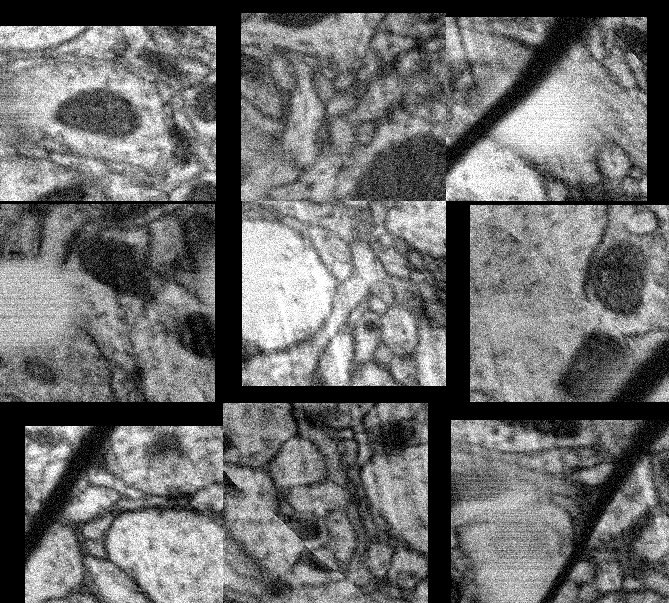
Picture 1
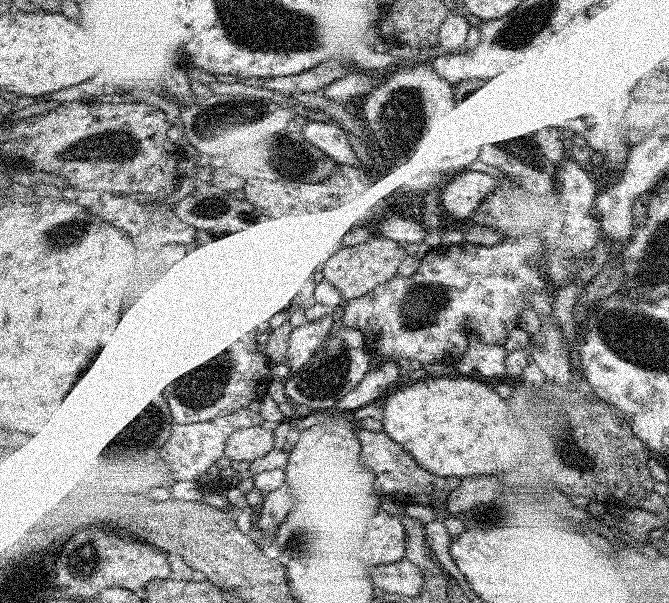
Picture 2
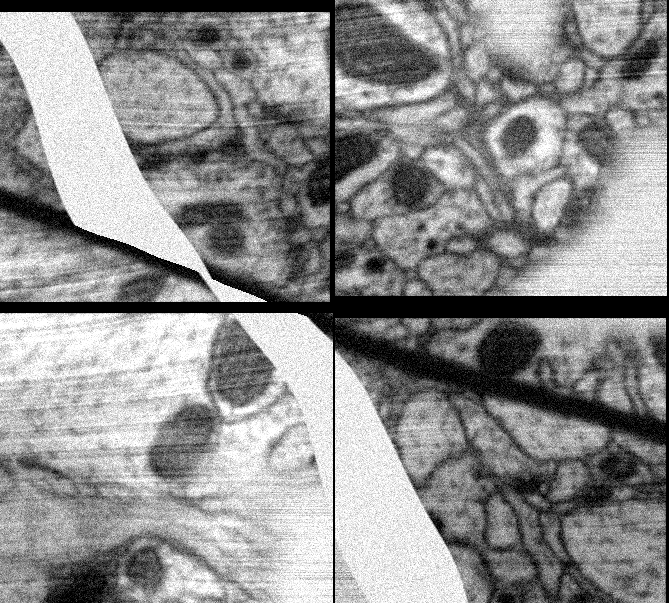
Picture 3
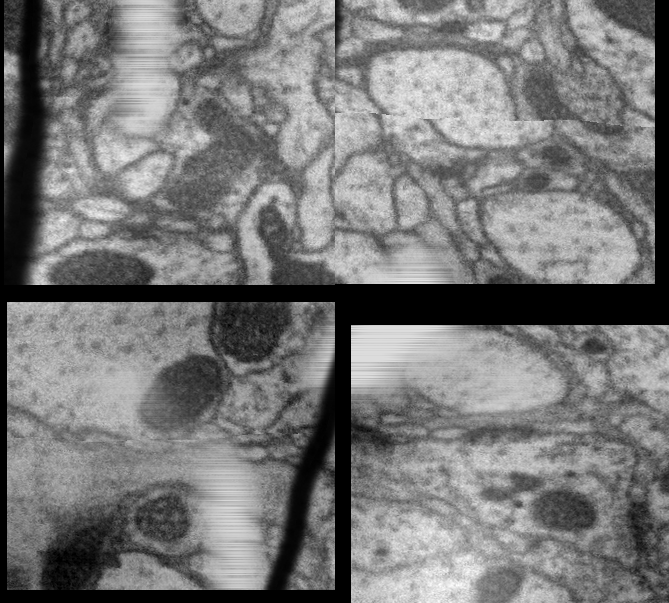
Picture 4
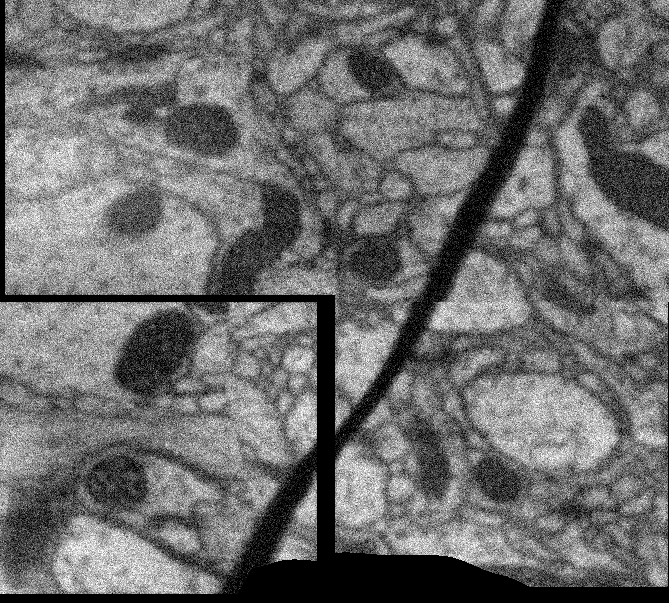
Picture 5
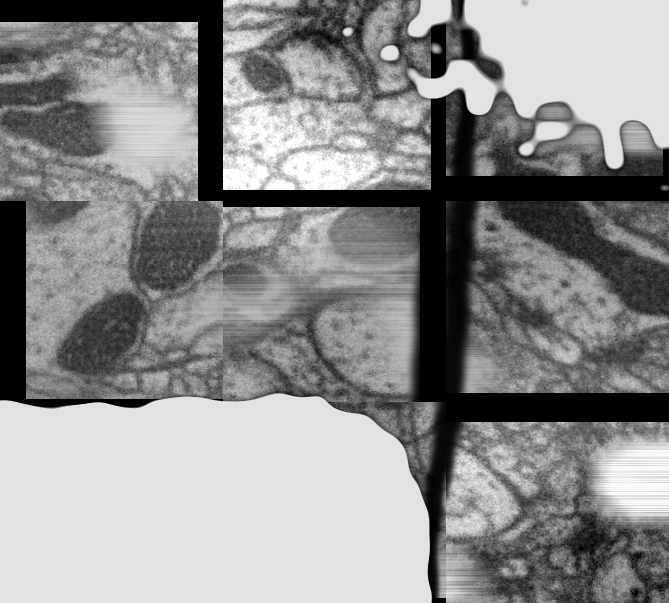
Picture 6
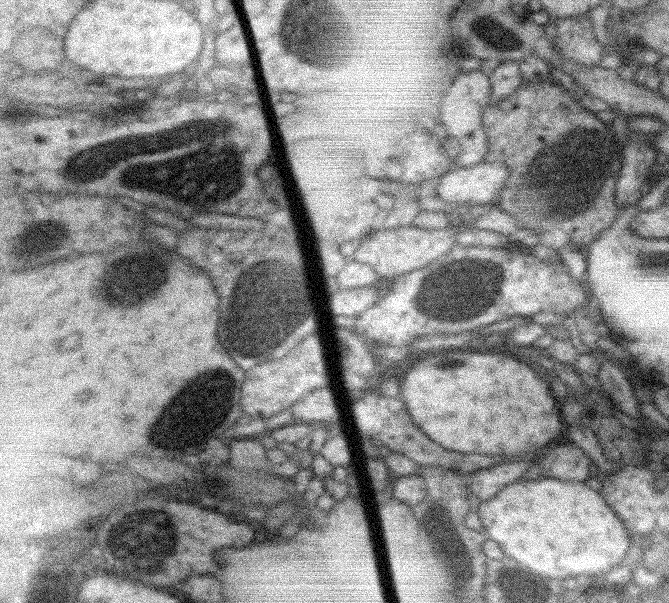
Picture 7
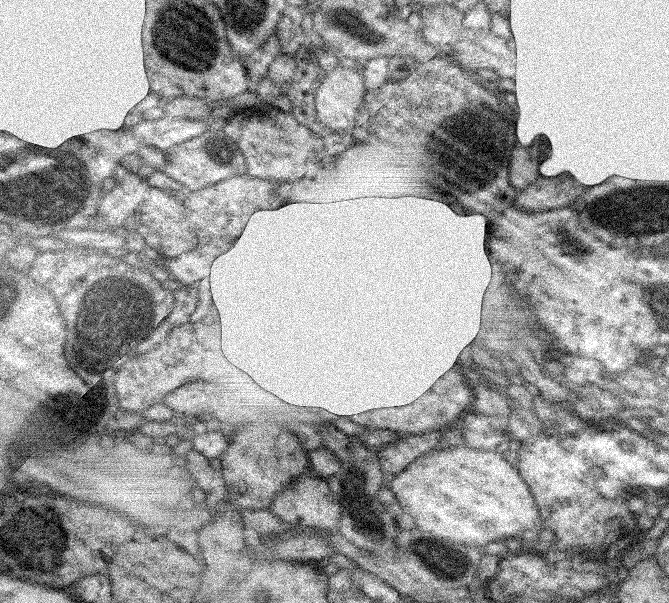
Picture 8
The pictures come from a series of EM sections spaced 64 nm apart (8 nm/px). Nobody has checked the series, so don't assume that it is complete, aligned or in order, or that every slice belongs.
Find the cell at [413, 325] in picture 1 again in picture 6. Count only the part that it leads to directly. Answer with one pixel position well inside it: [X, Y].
[619, 582]

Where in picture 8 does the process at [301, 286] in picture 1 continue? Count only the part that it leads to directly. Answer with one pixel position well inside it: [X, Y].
[477, 497]

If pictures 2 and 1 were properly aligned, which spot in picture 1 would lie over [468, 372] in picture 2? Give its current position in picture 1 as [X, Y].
[197, 508]

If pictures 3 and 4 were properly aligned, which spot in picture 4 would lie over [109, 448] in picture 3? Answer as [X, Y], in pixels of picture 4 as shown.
[99, 390]

